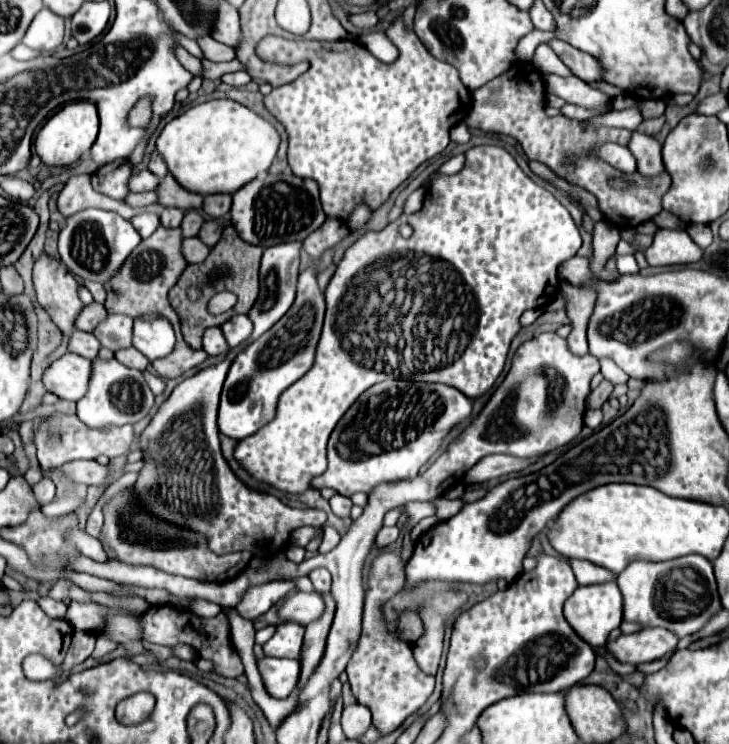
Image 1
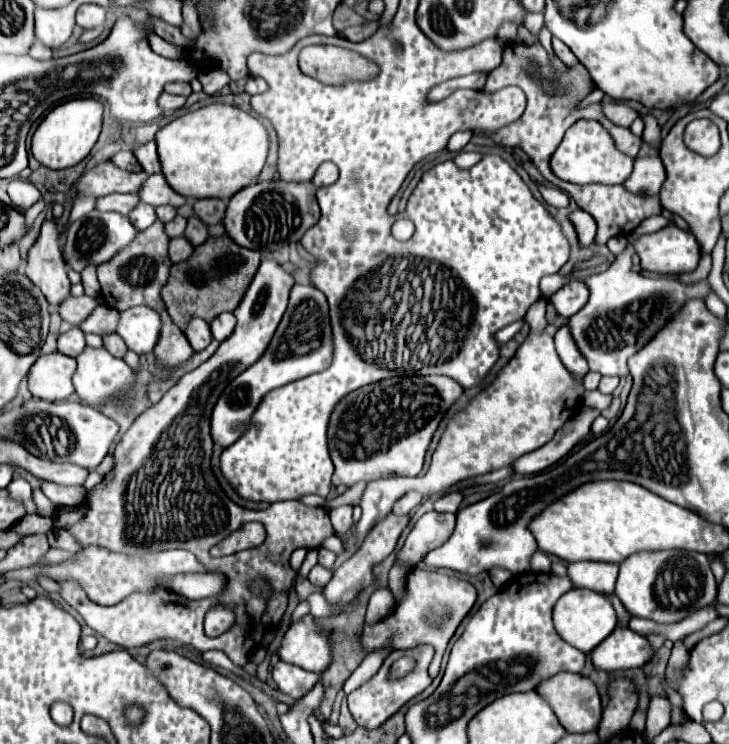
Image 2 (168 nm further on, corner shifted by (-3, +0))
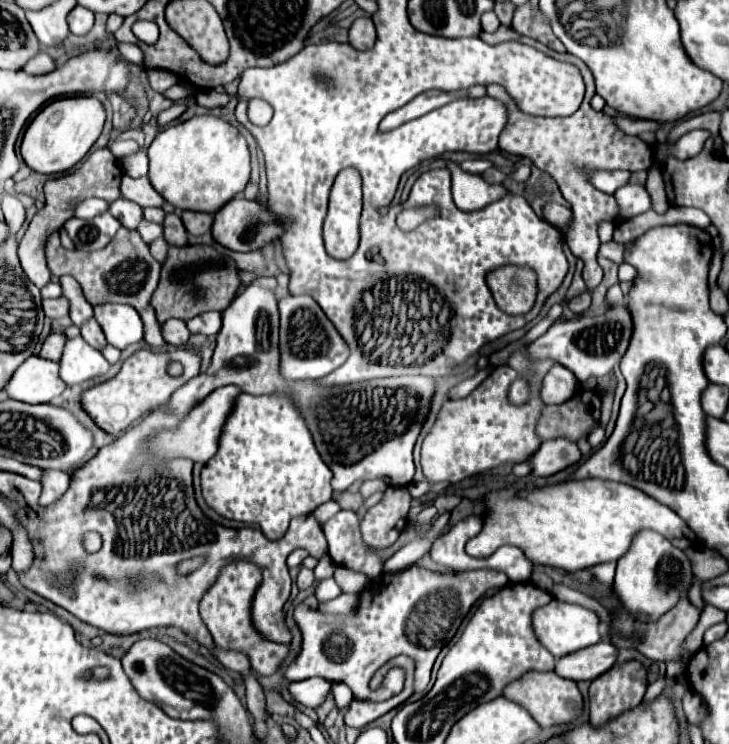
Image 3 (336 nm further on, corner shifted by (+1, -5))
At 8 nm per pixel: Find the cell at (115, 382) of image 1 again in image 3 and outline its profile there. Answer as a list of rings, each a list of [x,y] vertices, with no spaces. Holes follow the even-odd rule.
[[[76,337],[66,341],[60,359],[60,377],[66,383],[66,388],[83,385],[94,378],[106,378],[111,365],[98,349],[84,343],[82,337]]]

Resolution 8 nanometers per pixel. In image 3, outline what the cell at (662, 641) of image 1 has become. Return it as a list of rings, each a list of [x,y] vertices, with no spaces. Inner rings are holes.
[[[600,641],[584,651],[558,659],[556,673],[572,681],[592,681],[612,669],[618,661],[618,649],[610,641]]]

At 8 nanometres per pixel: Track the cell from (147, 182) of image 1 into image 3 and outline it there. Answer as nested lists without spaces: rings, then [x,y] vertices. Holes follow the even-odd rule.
[[[98,149],[94,151],[74,173],[70,175],[64,175],[60,179],[52,179],[44,185],[44,193],[46,193],[46,207],[42,211],[38,211],[34,215],[34,219],[30,221],[30,227],[26,231],[26,235],[22,237],[20,241],[20,251],[18,251],[18,257],[20,257],[20,265],[26,273],[26,277],[38,287],[46,287],[52,279],[52,273],[48,269],[48,263],[46,263],[46,241],[48,237],[62,229],[68,219],[74,217],[74,209],[76,209],[76,203],[84,201],[84,199],[90,199],[90,197],[102,197],[106,199],[108,203],[112,203],[114,199],[120,199],[120,179],[122,179],[122,169],[116,161],[116,157],[110,153],[110,149]]]

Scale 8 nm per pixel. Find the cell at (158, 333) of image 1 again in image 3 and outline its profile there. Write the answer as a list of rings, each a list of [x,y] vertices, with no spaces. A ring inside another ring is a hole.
[[[96,305],[94,319],[100,323],[110,345],[126,349],[132,343],[140,343],[144,335],[144,323],[134,307],[128,305]]]

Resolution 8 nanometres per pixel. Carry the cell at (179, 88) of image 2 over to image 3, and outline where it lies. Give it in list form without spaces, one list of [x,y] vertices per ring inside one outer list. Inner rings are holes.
[[[154,71],[154,73],[148,73],[148,81],[150,81],[150,87],[158,93],[166,93],[172,85],[178,83],[178,77],[172,75],[170,71]]]

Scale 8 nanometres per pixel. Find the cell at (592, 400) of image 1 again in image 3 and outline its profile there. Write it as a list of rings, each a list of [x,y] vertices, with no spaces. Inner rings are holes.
[[[550,439],[544,441],[540,445],[540,449],[536,451],[536,455],[532,455],[530,465],[532,465],[532,475],[536,477],[550,477],[570,465],[574,465],[576,461],[580,461],[582,453],[578,449],[576,443],[572,443],[570,439]]]

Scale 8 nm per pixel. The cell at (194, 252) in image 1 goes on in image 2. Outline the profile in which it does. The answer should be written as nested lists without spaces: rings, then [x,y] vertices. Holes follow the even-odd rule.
[[[184,236],[170,238],[170,244],[168,244],[168,258],[170,258],[172,262],[182,262],[184,258],[188,258],[188,254],[192,254],[192,244],[190,244]]]

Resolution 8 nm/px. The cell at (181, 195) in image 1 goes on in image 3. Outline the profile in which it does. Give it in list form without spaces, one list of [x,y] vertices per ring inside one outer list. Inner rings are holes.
[[[124,175],[122,177],[122,197],[128,199],[128,201],[134,201],[138,203],[140,207],[162,207],[166,201],[164,197],[152,187],[150,179],[148,177],[128,177]]]

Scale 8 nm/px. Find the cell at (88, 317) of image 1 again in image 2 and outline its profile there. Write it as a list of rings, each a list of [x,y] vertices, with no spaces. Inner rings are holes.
[[[68,296],[60,306],[58,312],[62,316],[62,320],[70,322],[72,326],[78,326],[84,318],[88,318],[88,314],[98,306],[98,302],[90,296]]]

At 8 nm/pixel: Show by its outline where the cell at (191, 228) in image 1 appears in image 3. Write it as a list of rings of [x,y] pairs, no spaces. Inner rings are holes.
[[[146,219],[138,225],[138,233],[142,235],[142,239],[144,239],[146,243],[152,243],[154,239],[158,239],[158,237],[162,237],[162,235],[164,235],[162,225],[152,223],[152,221],[146,221]]]

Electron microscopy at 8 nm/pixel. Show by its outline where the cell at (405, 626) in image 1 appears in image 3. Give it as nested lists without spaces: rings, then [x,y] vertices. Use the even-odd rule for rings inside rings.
[[[332,683],[332,693],[334,693],[334,699],[336,699],[338,709],[348,707],[348,705],[350,705],[350,701],[354,699],[352,689],[350,689],[346,683]]]

